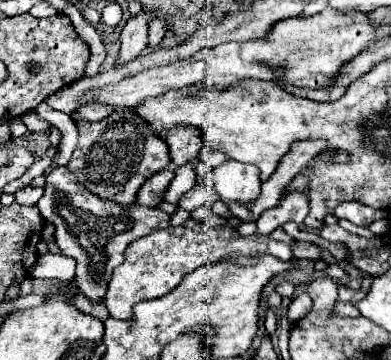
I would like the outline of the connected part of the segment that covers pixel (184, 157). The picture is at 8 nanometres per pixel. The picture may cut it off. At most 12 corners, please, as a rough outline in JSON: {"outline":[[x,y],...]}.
{"outline":[[195,127],[165,137],[173,169],[193,161],[203,147]]}

